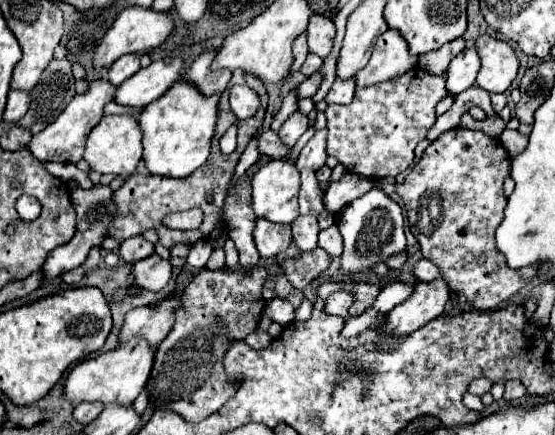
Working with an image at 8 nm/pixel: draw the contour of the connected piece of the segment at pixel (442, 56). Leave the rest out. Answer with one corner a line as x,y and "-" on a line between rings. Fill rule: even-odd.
459,37
447,45
443,45
437,51
425,53
425,57
419,57
419,65
421,69
429,69
429,73
445,73
449,61
459,55
465,49
465,41

